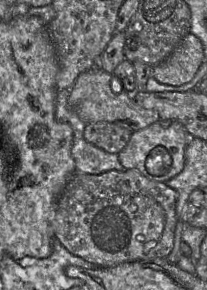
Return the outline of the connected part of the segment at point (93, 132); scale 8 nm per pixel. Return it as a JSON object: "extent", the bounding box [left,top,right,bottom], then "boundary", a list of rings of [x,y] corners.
{"extent":[84,122,134,154],"boundary":[[[109,122],[87,124],[84,139],[94,146],[112,154],[118,154],[128,143],[134,131]]]}

